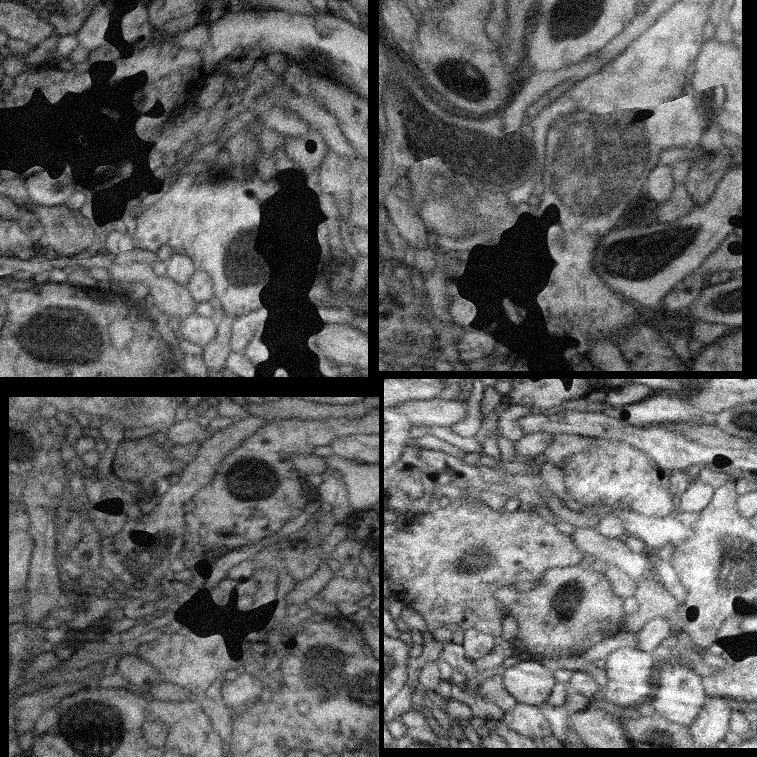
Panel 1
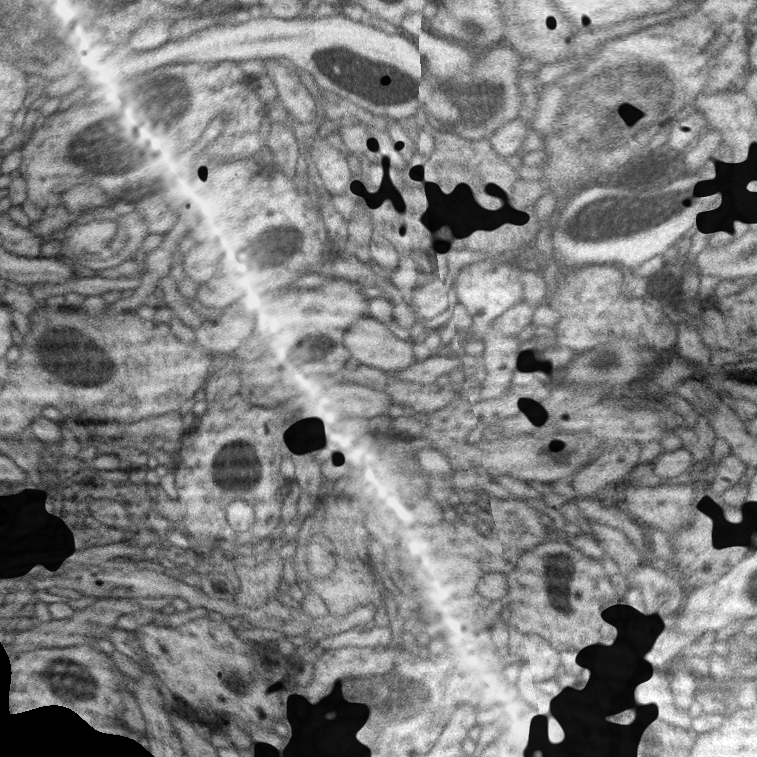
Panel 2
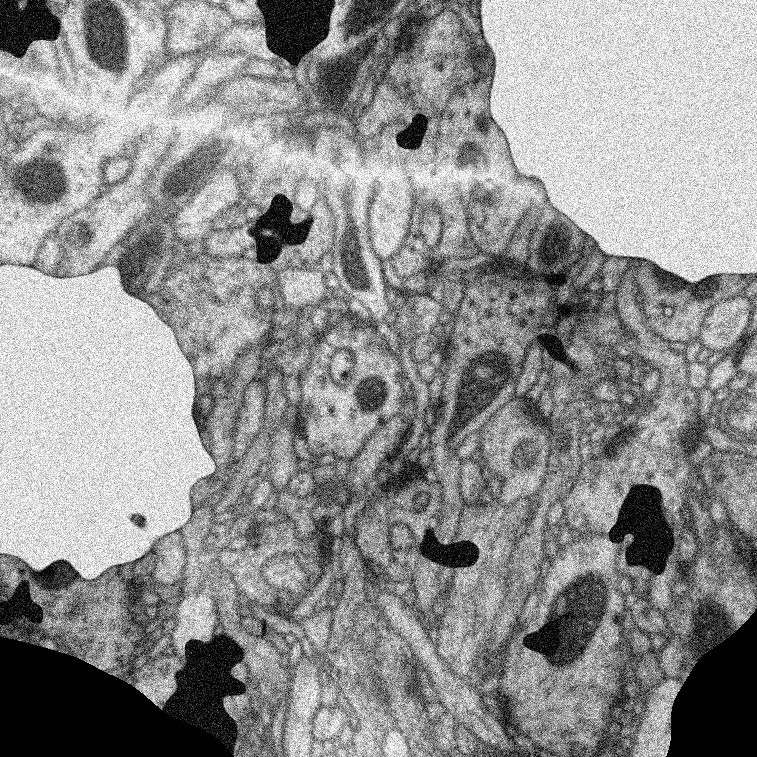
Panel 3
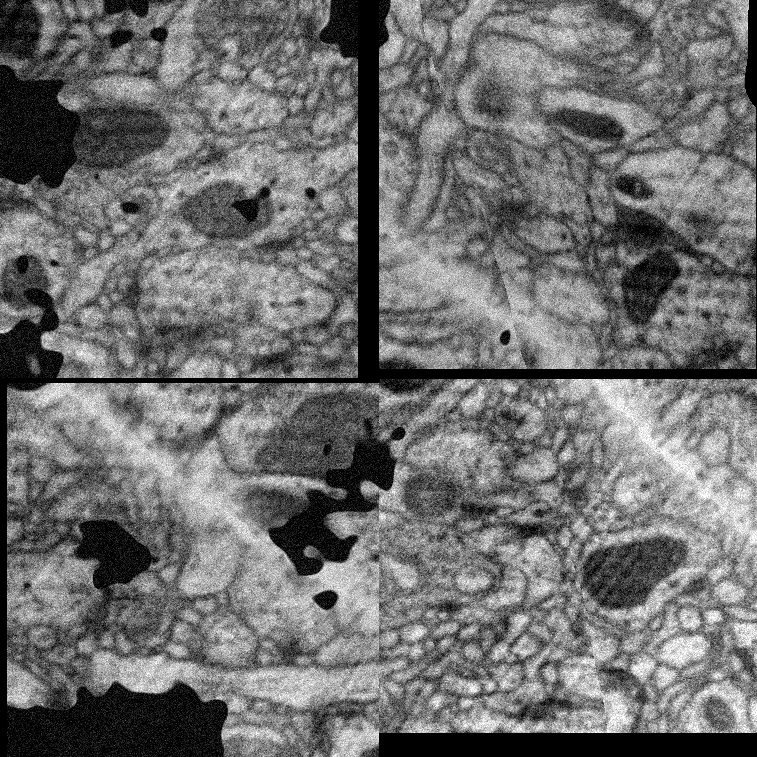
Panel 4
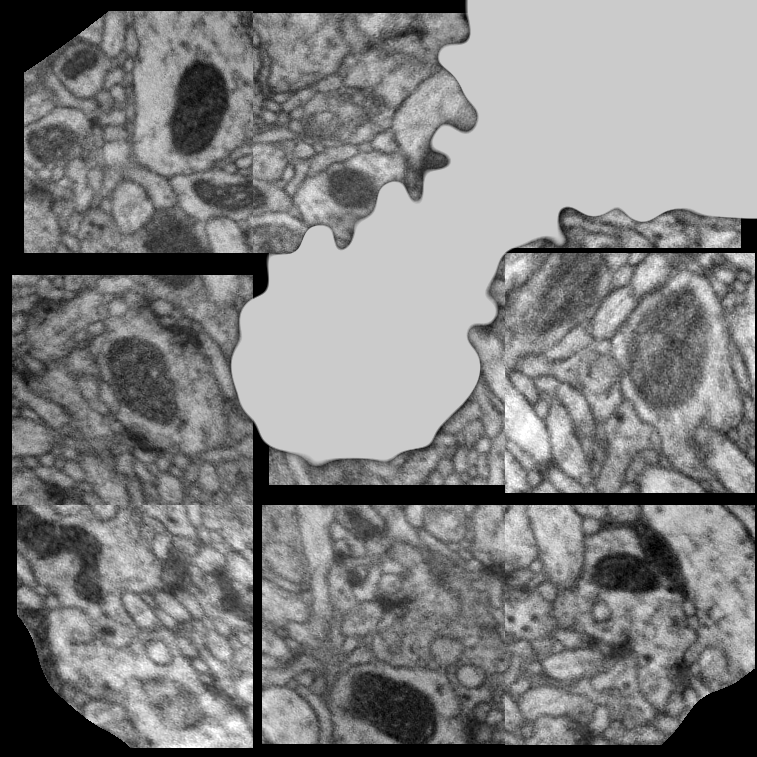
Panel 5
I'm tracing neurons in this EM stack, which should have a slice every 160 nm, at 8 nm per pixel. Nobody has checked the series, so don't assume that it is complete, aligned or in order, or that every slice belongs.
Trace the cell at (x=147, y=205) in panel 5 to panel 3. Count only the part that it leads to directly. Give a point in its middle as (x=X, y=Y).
(x=328, y=723)

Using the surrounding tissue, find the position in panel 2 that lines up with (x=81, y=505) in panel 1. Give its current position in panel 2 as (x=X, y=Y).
(x=82, y=492)

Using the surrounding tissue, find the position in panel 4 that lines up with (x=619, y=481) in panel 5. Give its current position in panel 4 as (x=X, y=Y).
(x=583, y=213)

